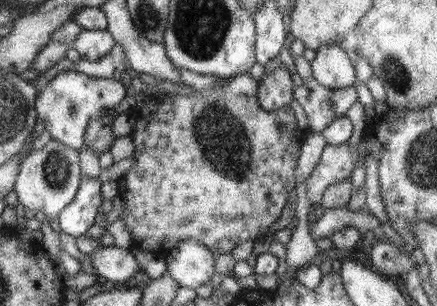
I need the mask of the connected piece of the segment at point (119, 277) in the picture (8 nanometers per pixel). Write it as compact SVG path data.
M99 247L91 252L89 261L98 276L103 276L107 281L121 287L128 279L135 276L140 267L130 250L119 247Z

